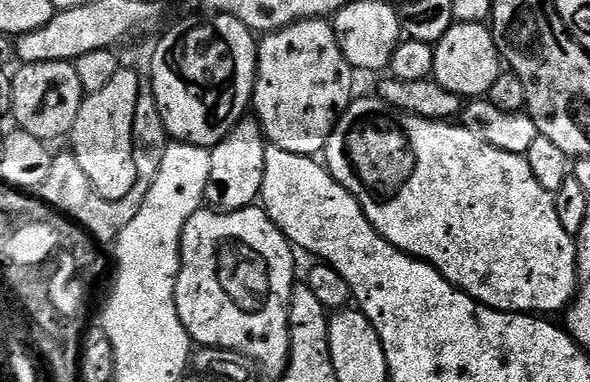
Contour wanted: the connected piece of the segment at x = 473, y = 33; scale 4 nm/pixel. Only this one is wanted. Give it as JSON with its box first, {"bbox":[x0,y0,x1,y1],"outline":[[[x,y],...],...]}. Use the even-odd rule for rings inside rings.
{"bbox":[432,23,502,97],"outline":[[[453,23],[449,31],[434,47],[432,75],[442,89],[461,97],[487,96],[490,85],[500,75],[502,60],[494,45],[491,30],[482,23]],[[468,95],[468,96],[467,96]]]}

